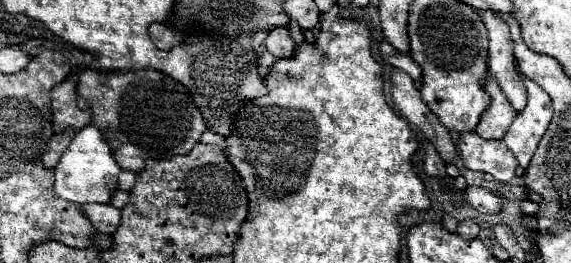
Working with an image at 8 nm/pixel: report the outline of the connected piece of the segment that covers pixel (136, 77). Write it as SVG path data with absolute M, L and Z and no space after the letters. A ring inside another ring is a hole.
M157 69L95 71L79 75L79 107L93 111L93 123L107 135L121 169L139 173L145 159L169 159L189 153L207 129L191 93Z

